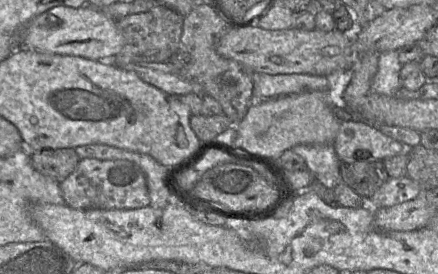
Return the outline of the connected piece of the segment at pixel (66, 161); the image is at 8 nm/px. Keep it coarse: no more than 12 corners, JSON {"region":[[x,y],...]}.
{"region":[[74,148],[30,155],[35,170],[59,183],[80,160]]}

